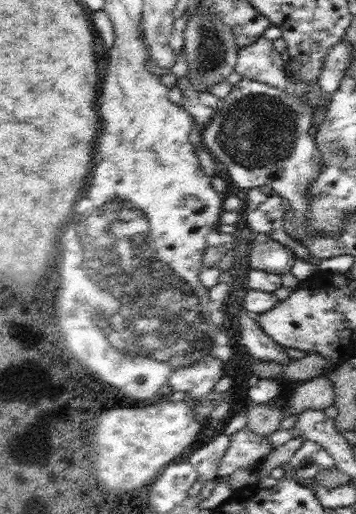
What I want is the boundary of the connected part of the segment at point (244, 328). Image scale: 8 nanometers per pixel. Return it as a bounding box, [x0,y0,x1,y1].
[236,306,290,362]

